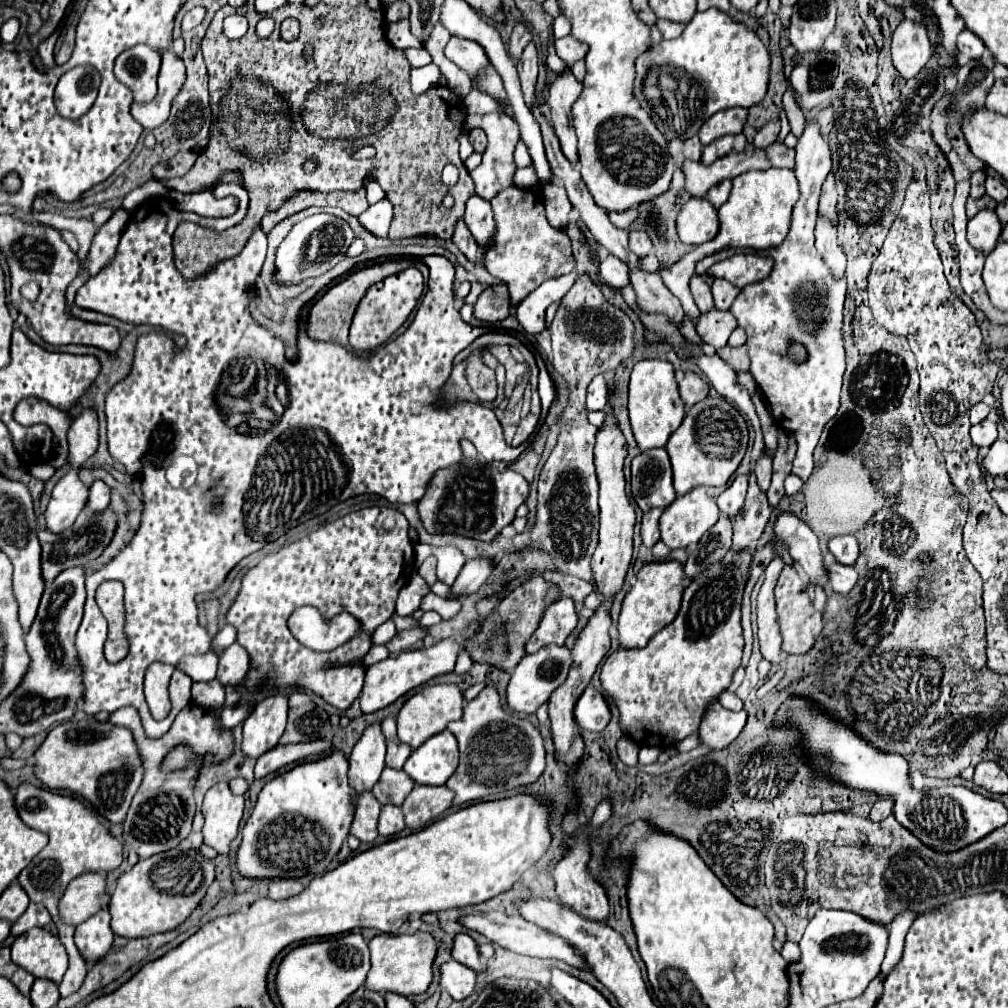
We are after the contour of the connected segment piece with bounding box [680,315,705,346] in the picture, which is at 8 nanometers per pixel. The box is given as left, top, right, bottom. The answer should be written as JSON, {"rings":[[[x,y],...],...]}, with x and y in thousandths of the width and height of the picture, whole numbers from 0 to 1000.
{"rings":[[[683,313],[679,313],[679,318],[677,320],[677,324],[675,325],[675,329],[679,332],[679,334],[683,335],[693,343],[696,343],[699,340],[690,329],[689,323]]]}

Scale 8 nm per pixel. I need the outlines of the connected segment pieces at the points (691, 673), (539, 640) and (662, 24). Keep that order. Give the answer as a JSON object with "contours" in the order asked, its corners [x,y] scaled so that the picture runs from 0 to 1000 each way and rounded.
{"contours":[[[[722,545],[722,549],[714,557],[706,559],[679,584],[677,602],[669,618],[665,618],[665,622],[659,622],[637,644],[609,646],[607,650],[603,650],[601,658],[597,660],[595,678],[615,705],[615,723],[621,731],[625,731],[635,741],[649,739],[661,743],[671,739],[679,731],[690,727],[700,697],[708,689],[714,689],[716,686],[722,684],[726,676],[726,668],[736,654],[738,632],[734,620],[734,604],[736,604],[738,582],[744,572],[746,555],[748,551],[742,545],[734,545],[734,547]]],[[[567,596],[548,598],[536,616],[536,622],[526,630],[524,638],[520,640],[522,648],[532,648],[536,642],[546,638],[560,640],[562,632],[569,626],[571,620],[573,620],[573,608]]],[[[653,19],[653,21],[651,21],[651,27],[655,29],[657,39],[671,39],[671,37],[677,35],[677,31],[679,31],[681,25],[669,23],[669,21],[657,21],[657,19]]]]}

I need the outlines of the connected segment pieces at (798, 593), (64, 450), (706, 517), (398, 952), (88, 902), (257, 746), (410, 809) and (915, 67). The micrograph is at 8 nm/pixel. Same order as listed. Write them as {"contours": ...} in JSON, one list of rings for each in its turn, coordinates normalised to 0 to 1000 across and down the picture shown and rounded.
{"contours":[[[[778,561],[774,574],[770,578],[768,591],[774,630],[776,630],[776,646],[780,646],[780,648],[790,648],[790,650],[800,648],[815,626],[815,608],[812,604],[808,604],[808,600],[804,598],[800,580],[802,580],[802,574],[794,566],[790,566],[790,563]]],[[[24,396],[22,400],[18,400],[16,404],[16,414],[18,418],[22,418],[24,422],[34,422],[34,420],[46,420],[48,424],[52,424],[54,434],[56,434],[56,451],[52,461],[54,463],[62,463],[65,461],[65,451],[67,451],[67,439],[65,439],[65,428],[69,424],[67,420],[67,412],[62,412],[62,408],[50,404],[50,402],[42,402],[40,396]]],[[[690,483],[685,489],[671,493],[655,513],[657,537],[665,545],[692,539],[694,533],[712,517],[712,501],[702,491],[700,483]]],[[[397,926],[397,928],[373,928],[367,936],[369,961],[363,969],[363,979],[377,985],[395,985],[395,987],[415,987],[421,985],[429,973],[429,953],[433,949],[433,934],[427,926]]],[[[85,866],[71,872],[58,894],[58,906],[62,916],[77,918],[85,914],[89,908],[97,906],[101,902],[97,894],[99,886],[103,886],[101,866]]],[[[268,689],[258,695],[242,715],[240,747],[256,753],[272,743],[282,727],[286,711],[286,693],[282,689]]],[[[413,779],[399,799],[403,811],[403,820],[413,824],[423,820],[427,814],[435,813],[448,799],[450,787],[444,781],[423,781]]],[[[897,19],[885,35],[885,63],[897,78],[905,78],[925,57],[925,43],[917,25]]]]}

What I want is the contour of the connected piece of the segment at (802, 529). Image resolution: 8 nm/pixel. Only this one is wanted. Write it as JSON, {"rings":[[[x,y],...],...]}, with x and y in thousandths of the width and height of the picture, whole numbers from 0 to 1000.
{"rings":[[[776,507],[768,517],[768,531],[780,541],[784,553],[800,566],[804,578],[815,582],[817,578],[812,578],[810,572],[819,570],[819,564],[812,543],[812,533],[806,525],[786,507]]]}

